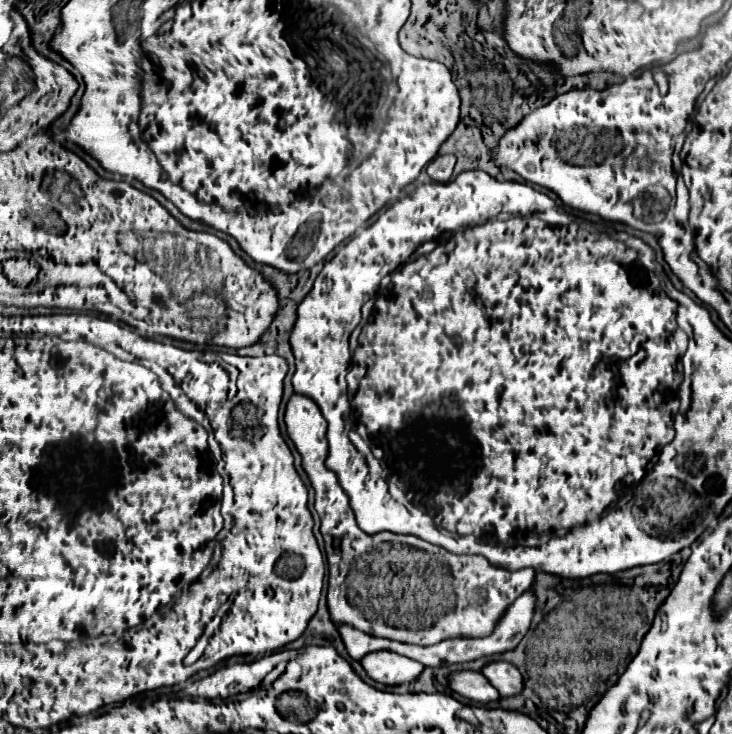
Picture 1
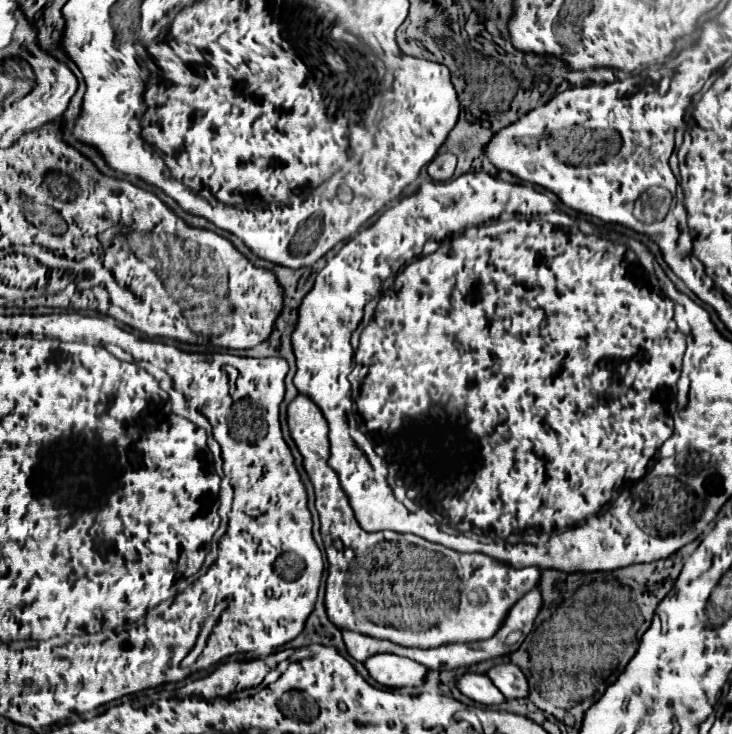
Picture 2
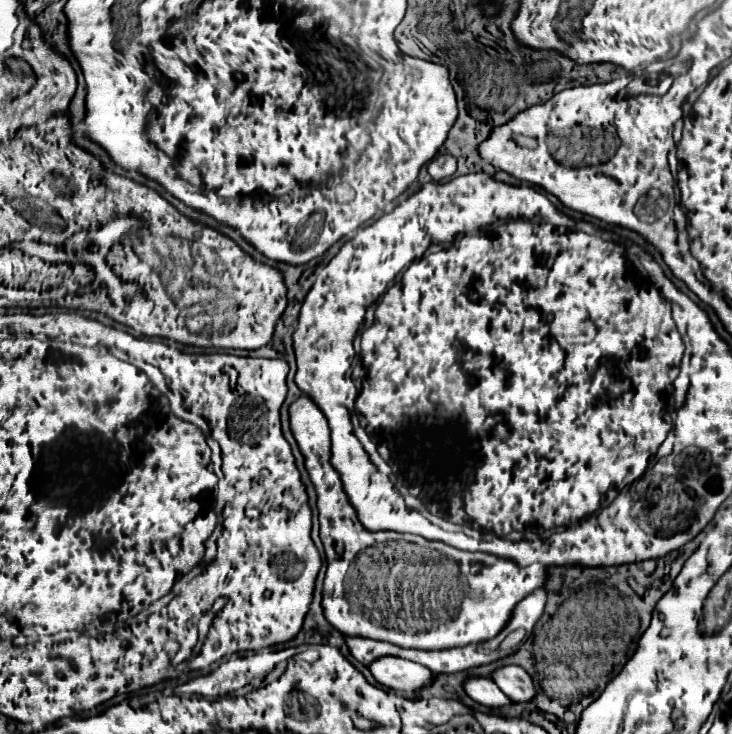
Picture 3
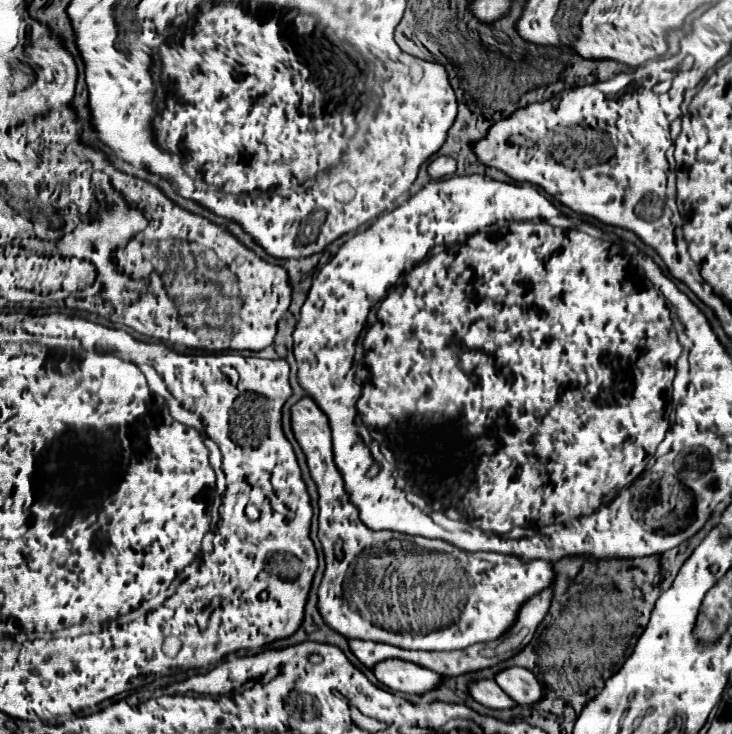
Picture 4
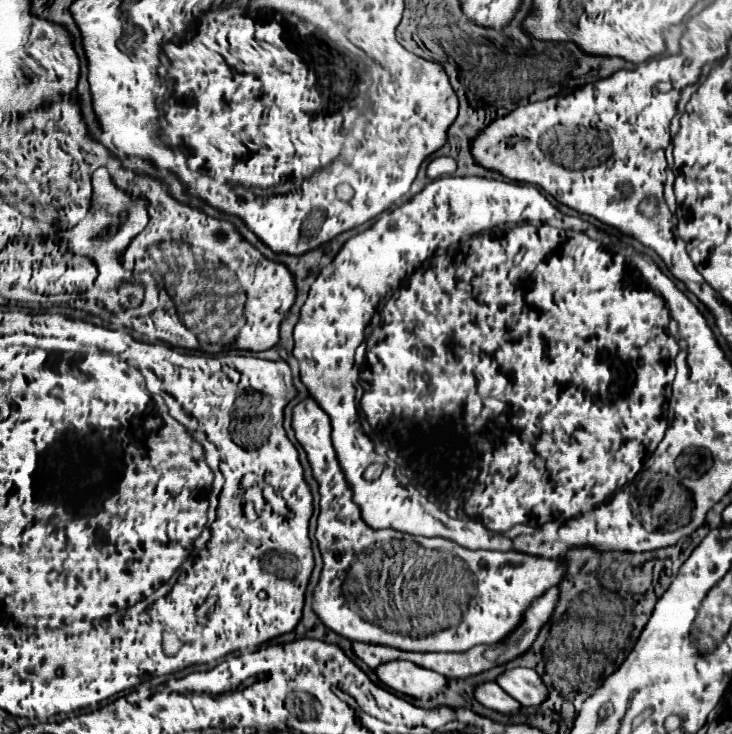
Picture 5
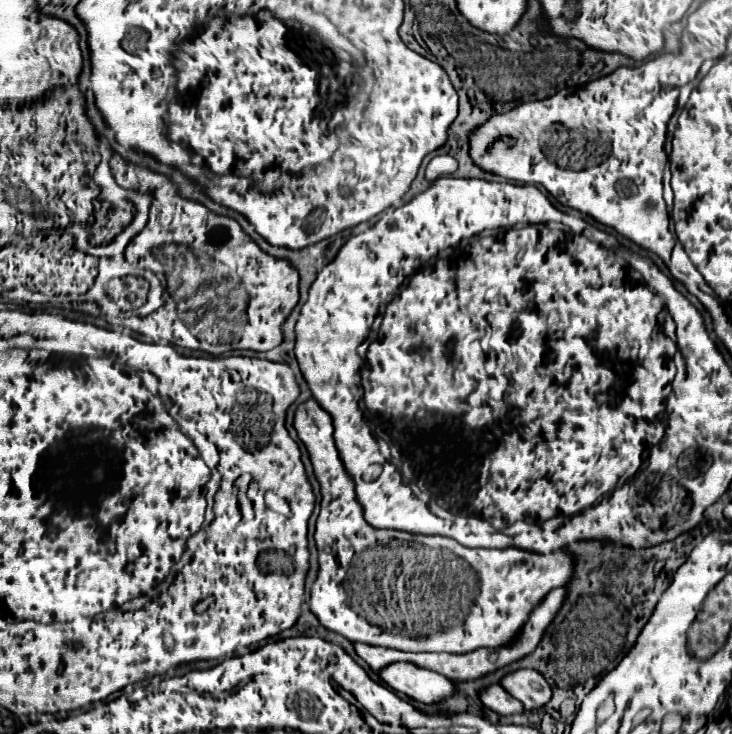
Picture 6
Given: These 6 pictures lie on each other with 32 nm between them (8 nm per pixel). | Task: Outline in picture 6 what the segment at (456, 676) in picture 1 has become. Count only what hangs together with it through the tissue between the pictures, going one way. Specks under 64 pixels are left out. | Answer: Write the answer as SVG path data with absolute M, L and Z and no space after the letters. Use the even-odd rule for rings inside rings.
M498 684L486 686L486 688L478 694L478 698L480 698L480 702L482 702L486 708L490 708L490 710L502 714L502 716L522 714L522 710L524 710L524 706L522 706L520 702L516 702L516 700L514 700L502 686L498 686Z

